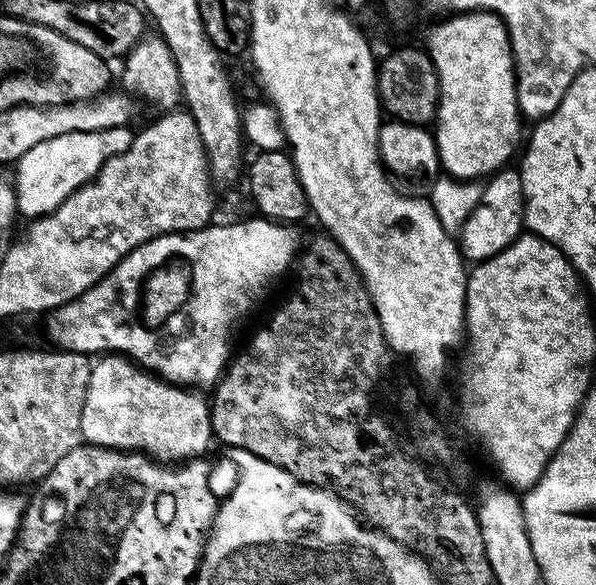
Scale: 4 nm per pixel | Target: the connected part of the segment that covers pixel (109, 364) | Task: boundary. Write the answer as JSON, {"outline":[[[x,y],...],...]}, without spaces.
{"outline":[[[103,355],[93,363],[87,388],[80,426],[83,441],[96,446],[112,446],[114,440],[122,444],[122,436],[110,436],[112,428],[144,428],[148,422],[150,438],[156,438],[160,428],[160,444],[166,444],[166,462],[201,457],[214,440],[212,410],[207,399],[205,402],[186,390],[189,389],[144,371],[125,355]]]}

